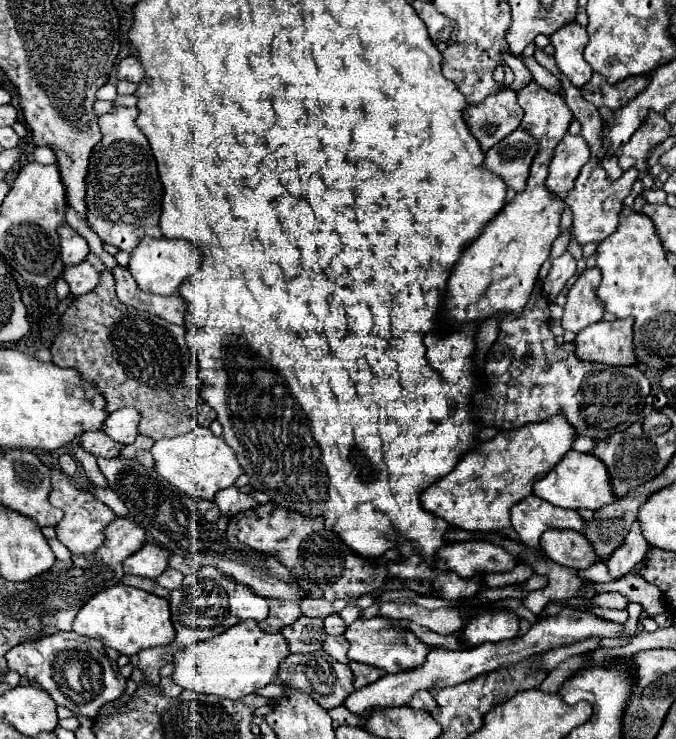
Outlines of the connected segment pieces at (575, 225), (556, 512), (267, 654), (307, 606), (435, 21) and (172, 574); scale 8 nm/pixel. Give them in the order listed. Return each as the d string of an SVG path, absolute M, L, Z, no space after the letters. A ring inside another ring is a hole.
M596 155L590 157L590 161L582 167L574 189L568 193L564 201L566 207L572 209L572 239L578 241L578 245L586 245L592 241L600 243L616 231L618 213L624 207L624 199L630 193L636 177L638 173L636 169L632 169L628 171L628 175L622 175L618 181L608 181L606 171L602 169L602 165L598 165L598 157Z
M534 495L516 503L510 513L512 527L520 535L520 541L534 551L540 549L540 535L546 529L576 529L582 531L584 519L576 511L548 505L548 501Z
M240 621L228 631L180 649L174 655L172 679L182 689L240 699L276 679L280 661L288 655L282 633L264 633L256 621Z
M304 599L302 601L302 613L304 615L310 615L310 617L320 617L320 619L326 619L328 615L334 615L334 607L332 603L328 601L318 601L318 599Z
M410 1L410 3L416 9L418 17L426 23L430 39L438 47L438 51L444 51L446 47L456 43L458 29L456 29L456 23L452 19L442 15L432 3L426 3L426 1Z
M166 569L156 581L162 585L162 587L166 587L166 589L176 589L176 587L180 587L182 585L182 573L180 571L176 571L176 569Z

